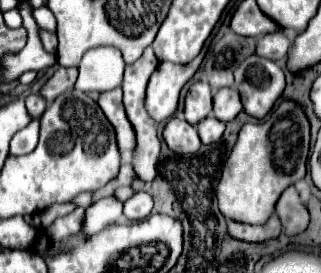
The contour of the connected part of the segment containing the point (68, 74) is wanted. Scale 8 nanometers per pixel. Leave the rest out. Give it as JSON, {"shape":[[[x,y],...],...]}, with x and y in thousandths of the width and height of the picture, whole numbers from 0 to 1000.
{"shape":[[[181,249],[150,286],[150,300],[125,322],[125,352],[143,366],[143,381],[168,374],[168,359],[187,352],[187,337],[206,337],[206,330],[231,322],[237,278],[243,278],[243,256],[237,249]]]}

